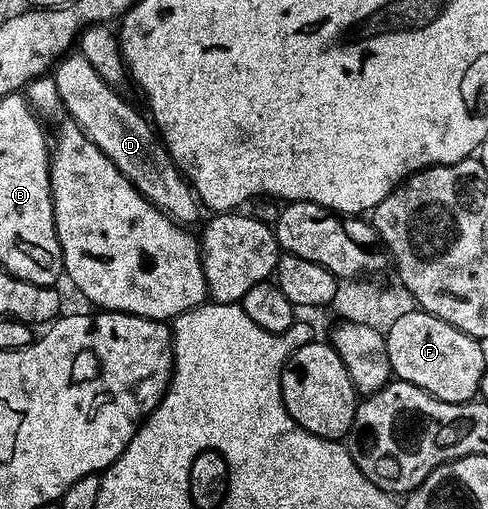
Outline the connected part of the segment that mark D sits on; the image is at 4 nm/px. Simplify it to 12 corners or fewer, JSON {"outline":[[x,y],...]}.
{"outline":[[80,54],[63,112],[176,224],[201,204],[152,121]]}

